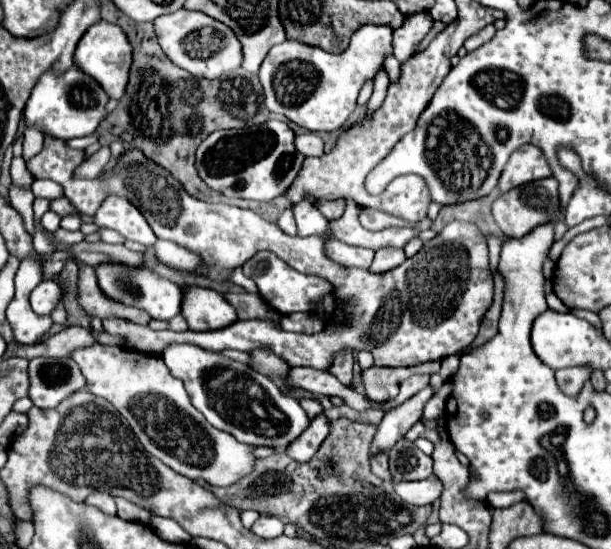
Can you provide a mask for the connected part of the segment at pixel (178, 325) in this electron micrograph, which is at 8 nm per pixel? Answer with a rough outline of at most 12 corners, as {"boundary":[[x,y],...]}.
{"boundary":[[181,315],[171,321],[149,321],[151,329],[187,331],[187,321]]}

